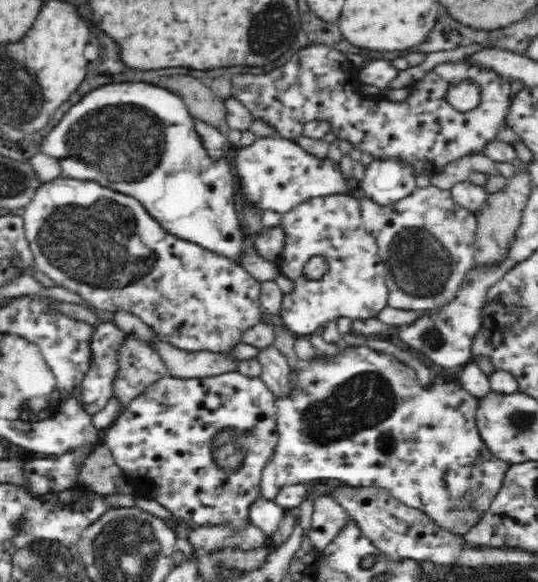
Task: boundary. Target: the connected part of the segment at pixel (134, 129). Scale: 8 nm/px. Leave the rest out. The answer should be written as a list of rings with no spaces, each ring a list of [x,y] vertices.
[[[142,81],[104,85],[88,93],[66,113],[64,119],[54,119],[54,123],[58,127],[46,137],[42,151],[60,158],[64,176],[93,179],[138,198],[150,215],[156,216],[168,231],[199,243],[237,264],[244,263],[249,251],[254,250],[234,198],[230,151],[220,162],[208,159],[195,130],[196,121],[180,96]]]

